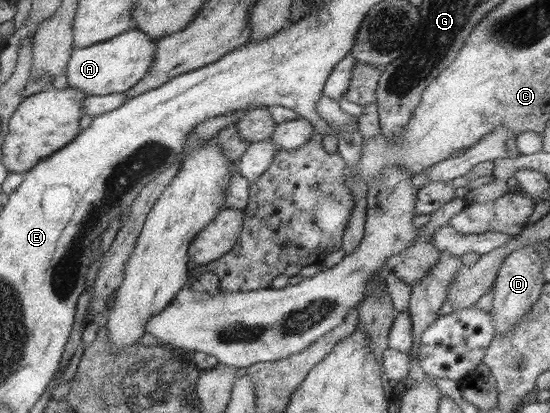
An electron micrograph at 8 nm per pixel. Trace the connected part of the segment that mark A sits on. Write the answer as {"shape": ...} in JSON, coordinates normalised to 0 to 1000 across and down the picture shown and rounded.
{"shape":[[[233,70],[216,85],[156,116],[133,116],[118,169],[125,208],[167,232],[231,220],[269,172],[284,123],[284,94],[251,70]]]}

